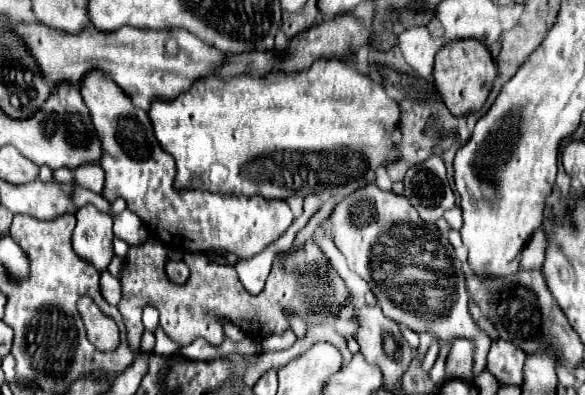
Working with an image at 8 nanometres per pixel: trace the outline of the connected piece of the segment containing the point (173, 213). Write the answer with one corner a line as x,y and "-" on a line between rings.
87,72
79,92
103,144
99,160
105,170
103,198
109,202
125,198
127,208
135,212
163,244
187,252
235,252
247,260
265,250
291,226
293,212
285,200
177,190
175,160
159,148
147,110
137,108
105,72

